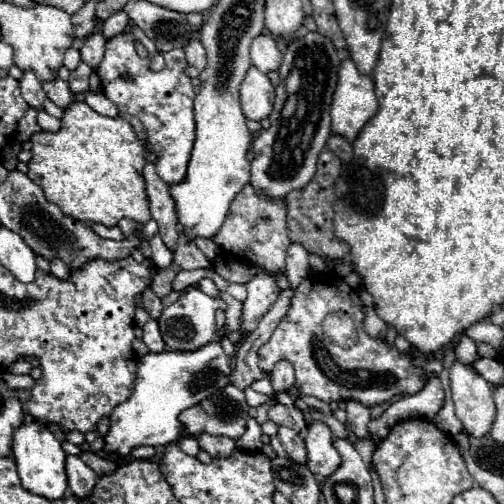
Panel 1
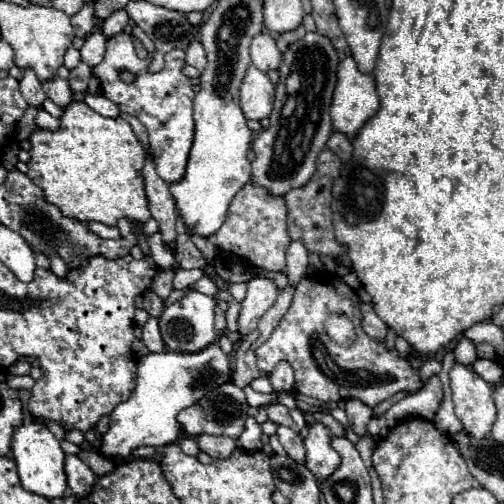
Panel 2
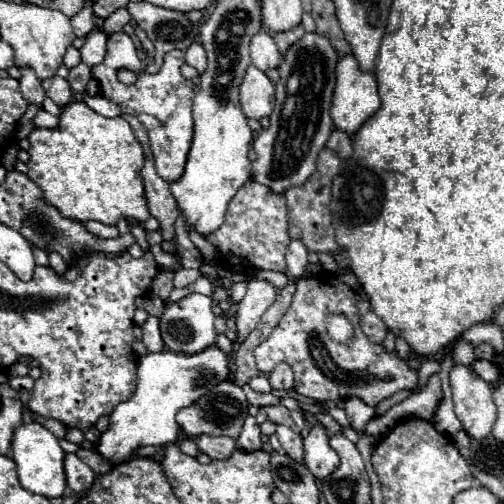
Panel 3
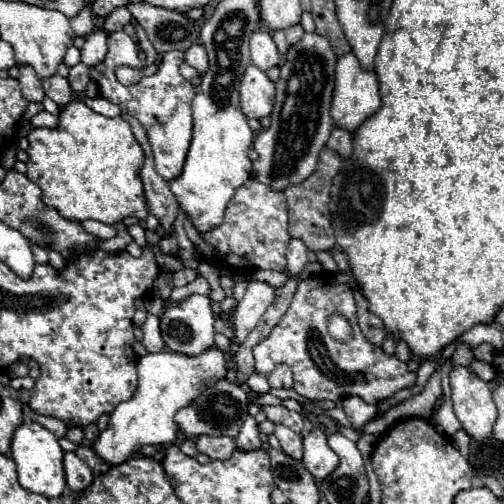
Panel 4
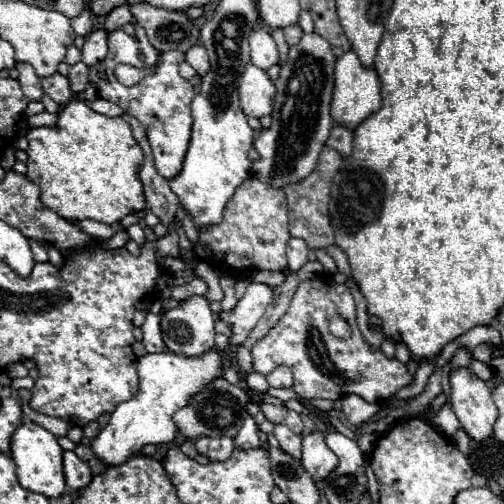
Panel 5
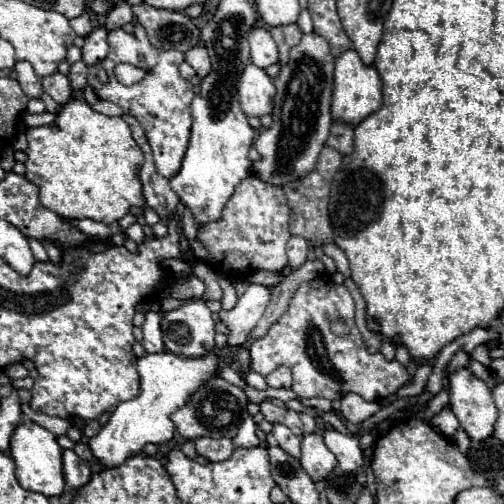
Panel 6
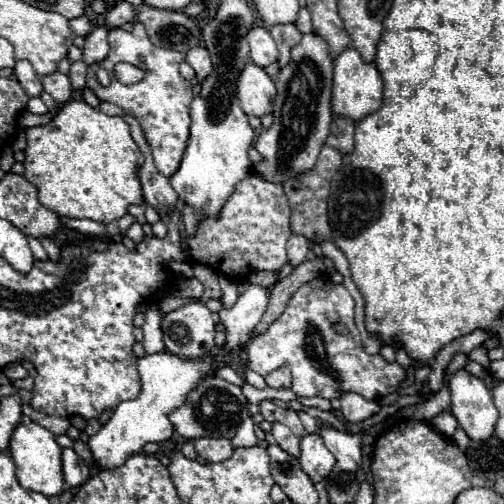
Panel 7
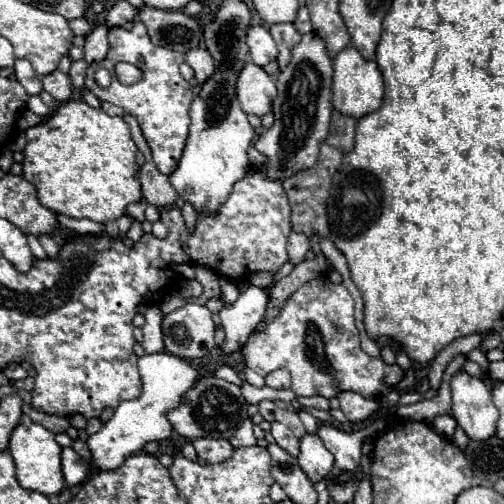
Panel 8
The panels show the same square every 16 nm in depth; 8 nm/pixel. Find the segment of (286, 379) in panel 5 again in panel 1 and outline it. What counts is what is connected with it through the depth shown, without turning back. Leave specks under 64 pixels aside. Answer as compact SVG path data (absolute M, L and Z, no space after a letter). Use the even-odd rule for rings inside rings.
M280 360L270 376L270 382L276 392L286 392L294 384L294 368L288 360Z

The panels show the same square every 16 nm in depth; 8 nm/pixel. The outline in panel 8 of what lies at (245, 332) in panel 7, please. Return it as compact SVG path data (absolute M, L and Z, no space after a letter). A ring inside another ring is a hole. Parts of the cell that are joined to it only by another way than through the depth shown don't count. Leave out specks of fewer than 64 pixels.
M248 286L236 300L234 306L220 310L220 320L226 332L226 340L220 346L226 354L240 350L256 324L262 320L266 306L268 306L270 294L266 288L260 286Z

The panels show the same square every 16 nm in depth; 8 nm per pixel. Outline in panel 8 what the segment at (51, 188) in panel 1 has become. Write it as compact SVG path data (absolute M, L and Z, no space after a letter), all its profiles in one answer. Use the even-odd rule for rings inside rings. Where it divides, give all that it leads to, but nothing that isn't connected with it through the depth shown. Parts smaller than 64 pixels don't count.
M68 100L48 122L28 128L26 138L24 178L36 186L38 200L48 210L106 224L124 216L128 204L142 200L138 170L144 156L120 116L108 116L84 100Z

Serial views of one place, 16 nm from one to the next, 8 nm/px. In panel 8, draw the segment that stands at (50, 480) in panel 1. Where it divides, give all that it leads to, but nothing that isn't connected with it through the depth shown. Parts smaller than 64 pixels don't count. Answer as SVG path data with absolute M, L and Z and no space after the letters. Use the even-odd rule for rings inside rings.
M24 418L10 436L10 454L16 464L16 478L22 488L40 492L44 496L60 494L64 488L64 476L62 476L62 464L60 464L60 452L62 448L56 444L54 434L46 430L44 426L32 422L30 418Z

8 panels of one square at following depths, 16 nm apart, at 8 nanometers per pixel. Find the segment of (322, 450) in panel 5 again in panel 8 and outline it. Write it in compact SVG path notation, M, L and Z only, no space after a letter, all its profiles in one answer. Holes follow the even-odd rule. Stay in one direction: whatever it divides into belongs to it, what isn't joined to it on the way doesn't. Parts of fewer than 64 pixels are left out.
M306 434L300 440L300 468L312 482L320 482L334 466L334 456L326 450L318 434Z

